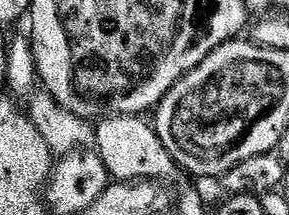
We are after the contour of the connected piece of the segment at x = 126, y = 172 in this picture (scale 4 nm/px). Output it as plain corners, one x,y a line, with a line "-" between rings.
140,115
131,117
105,117
95,126
95,152
100,154
102,163
106,163
109,178
120,183
134,181
167,182
167,177
178,173
176,160
166,151
162,139
151,124
144,122

